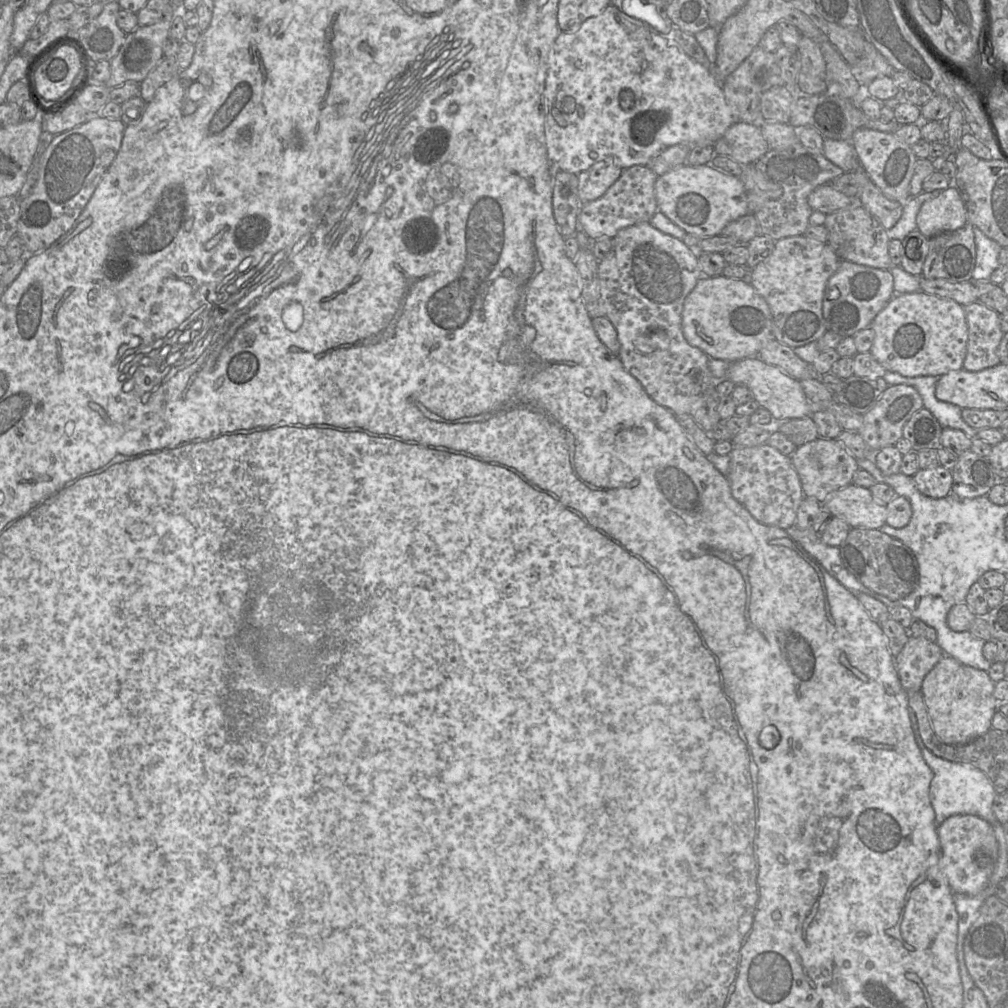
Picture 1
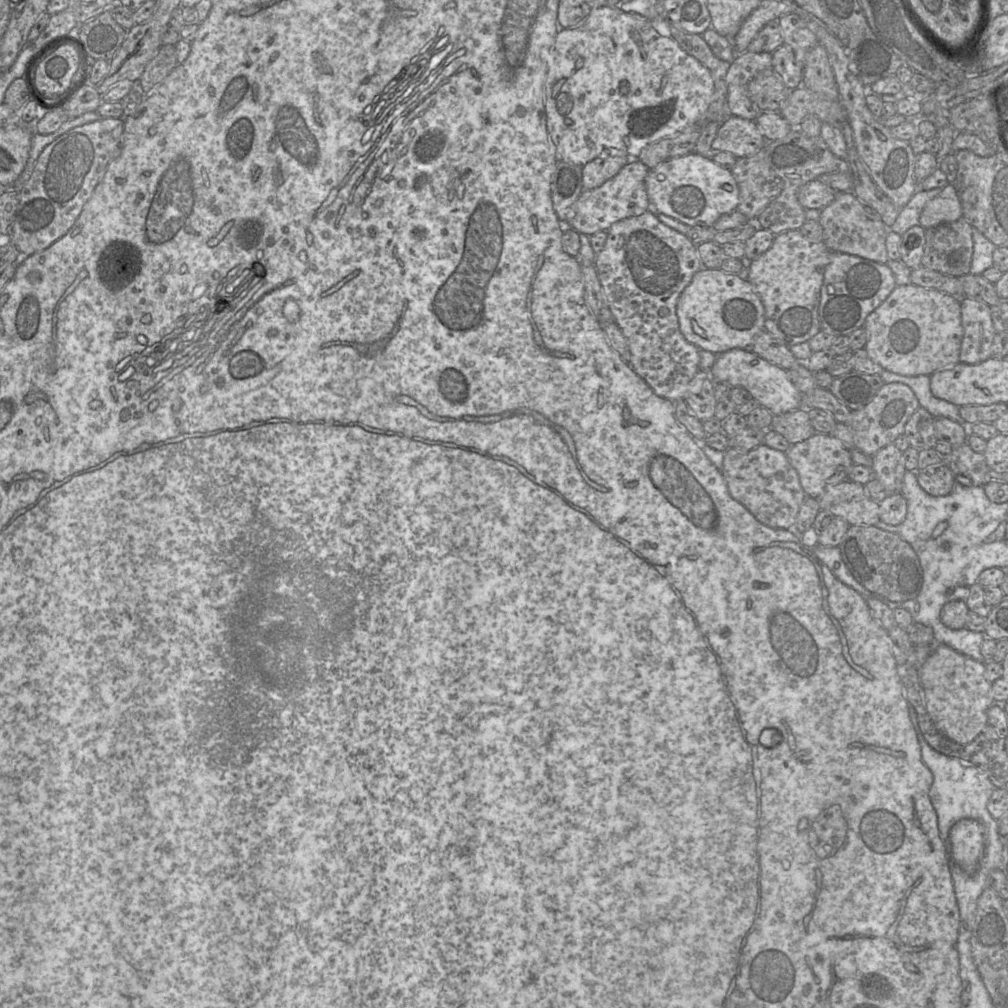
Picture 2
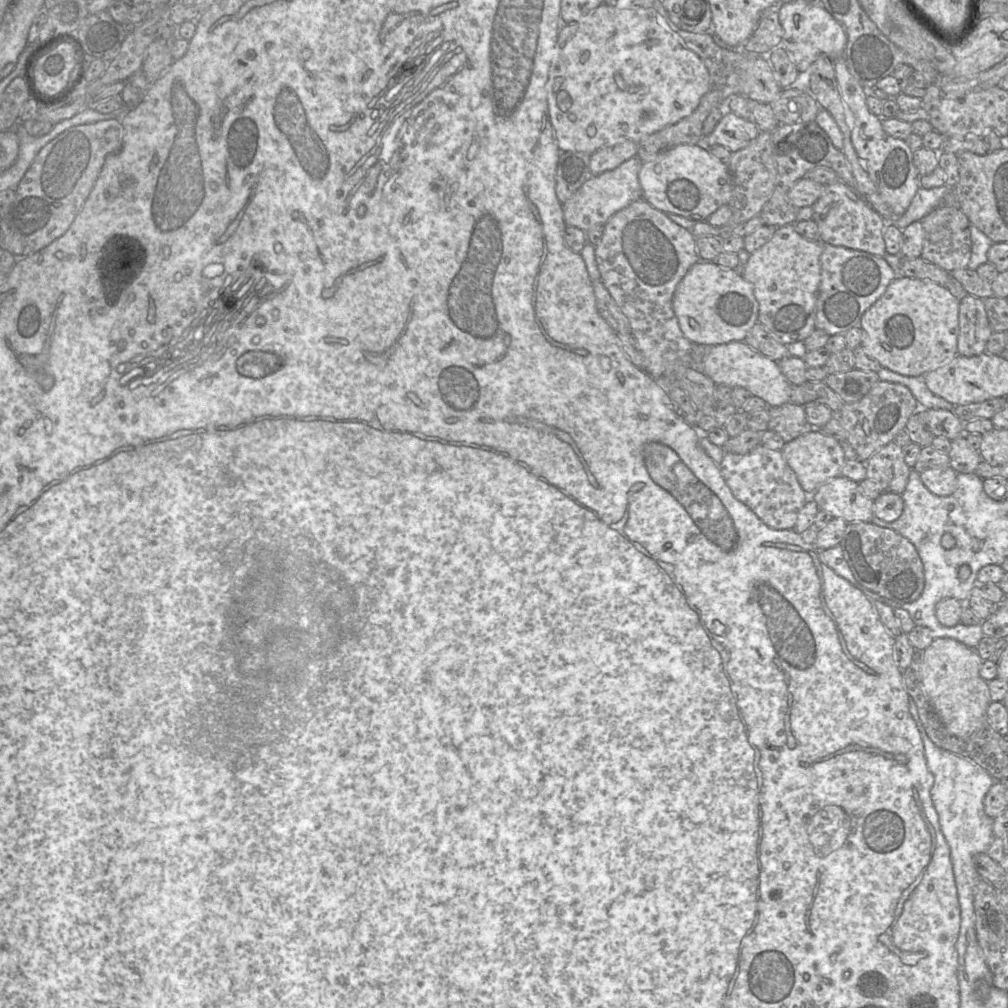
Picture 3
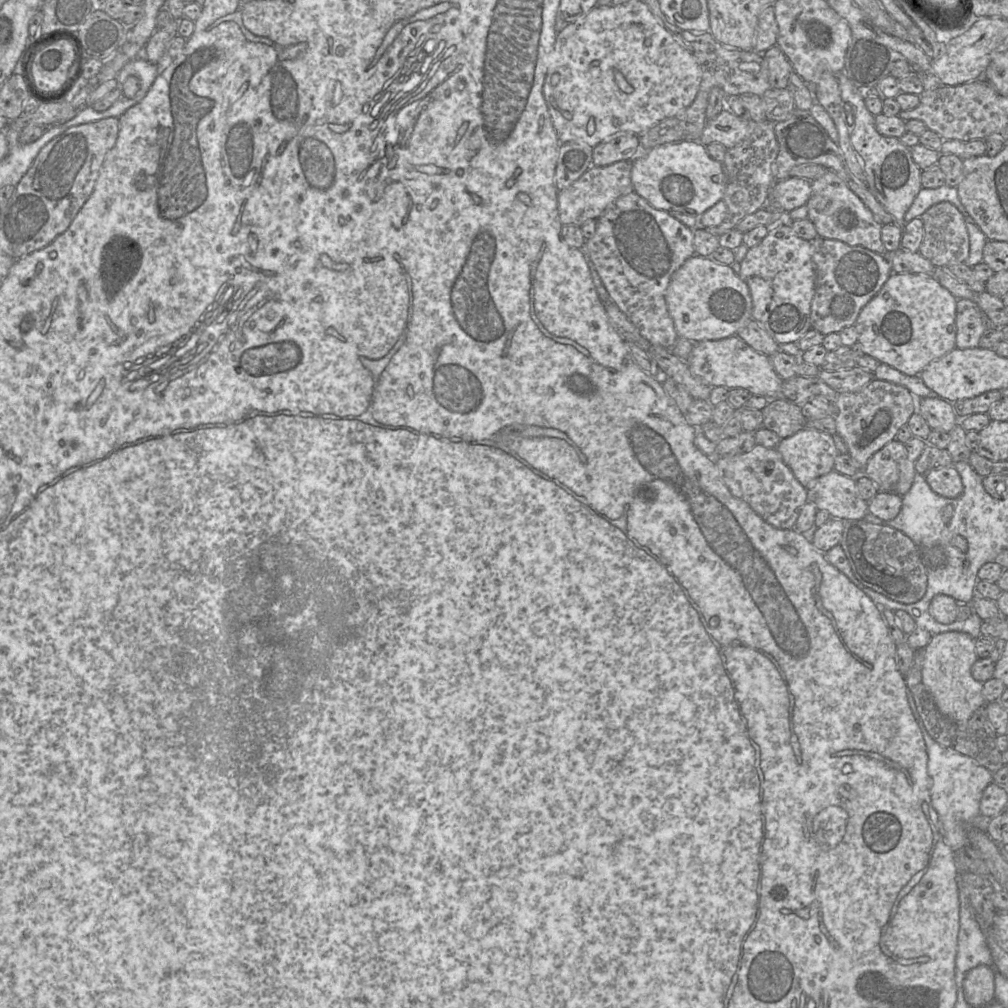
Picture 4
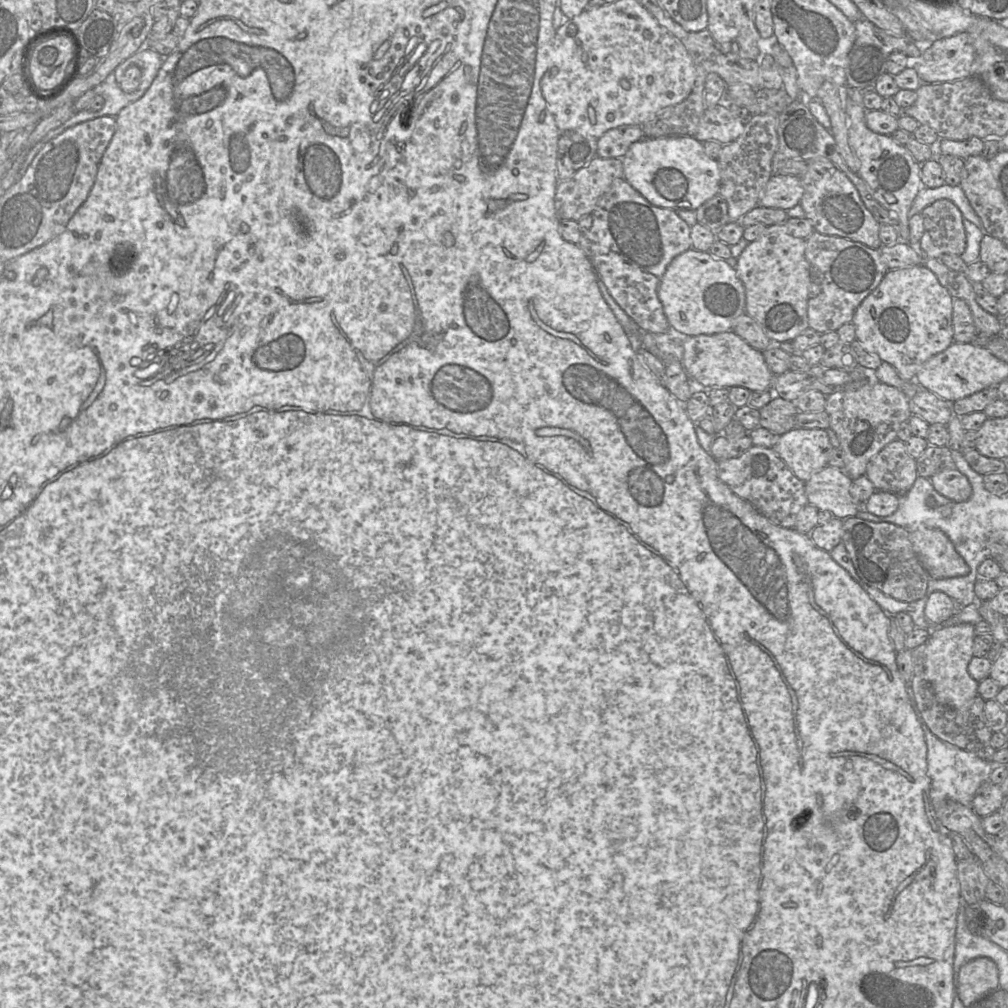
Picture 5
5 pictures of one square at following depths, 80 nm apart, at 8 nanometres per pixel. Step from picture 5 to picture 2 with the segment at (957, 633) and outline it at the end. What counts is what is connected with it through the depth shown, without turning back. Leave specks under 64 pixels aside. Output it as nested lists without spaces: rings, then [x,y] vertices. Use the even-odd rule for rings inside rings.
[[[946,644],[932,646],[932,652],[919,670],[927,711],[936,728],[955,743],[971,743],[988,725],[987,711],[995,701],[992,696],[992,683],[986,679],[985,672],[985,662],[976,661]]]

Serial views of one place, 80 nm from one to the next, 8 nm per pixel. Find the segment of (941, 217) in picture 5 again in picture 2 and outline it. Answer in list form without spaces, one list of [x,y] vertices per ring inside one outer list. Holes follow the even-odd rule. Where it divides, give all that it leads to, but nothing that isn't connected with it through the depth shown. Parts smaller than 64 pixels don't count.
[[[964,216],[927,228],[922,266],[955,277],[970,273],[974,249],[972,228]]]

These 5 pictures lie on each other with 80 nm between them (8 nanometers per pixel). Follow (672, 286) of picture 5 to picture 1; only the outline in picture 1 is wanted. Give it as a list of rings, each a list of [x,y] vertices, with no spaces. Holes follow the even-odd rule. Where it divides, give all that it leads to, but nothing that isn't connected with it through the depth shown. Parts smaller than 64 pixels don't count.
[[[701,276],[700,280],[684,301],[682,311],[682,331],[691,345],[709,358],[734,362],[751,356],[757,356],[772,336],[773,316],[766,300],[757,293],[751,284],[741,279]]]

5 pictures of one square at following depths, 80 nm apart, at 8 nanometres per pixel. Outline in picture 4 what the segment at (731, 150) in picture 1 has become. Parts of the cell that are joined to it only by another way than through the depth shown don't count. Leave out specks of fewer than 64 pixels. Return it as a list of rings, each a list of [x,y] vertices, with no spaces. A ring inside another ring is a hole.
[[[724,109],[714,119],[706,122],[700,142],[707,146],[713,142],[733,148],[751,134],[751,120],[744,120]]]

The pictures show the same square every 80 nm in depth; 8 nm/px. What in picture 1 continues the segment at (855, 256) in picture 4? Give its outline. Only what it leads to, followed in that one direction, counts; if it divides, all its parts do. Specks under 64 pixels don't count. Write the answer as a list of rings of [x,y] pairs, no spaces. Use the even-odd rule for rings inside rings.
[[[841,260],[837,271],[828,281],[823,297],[822,312],[827,330],[843,337],[852,337],[858,331],[870,327],[894,295],[894,280],[890,270]]]

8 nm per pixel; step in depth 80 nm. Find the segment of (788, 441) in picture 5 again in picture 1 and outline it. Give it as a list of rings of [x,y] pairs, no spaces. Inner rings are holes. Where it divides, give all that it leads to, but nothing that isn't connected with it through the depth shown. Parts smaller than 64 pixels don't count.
[[[822,437],[798,446],[791,460],[800,477],[804,497],[814,497],[820,503],[832,492],[853,483],[853,476],[859,469],[857,459],[837,439]]]

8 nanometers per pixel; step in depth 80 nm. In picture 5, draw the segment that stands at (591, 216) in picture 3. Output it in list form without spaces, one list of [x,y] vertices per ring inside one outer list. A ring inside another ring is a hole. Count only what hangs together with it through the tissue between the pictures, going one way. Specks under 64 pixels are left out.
[[[595,156],[571,178],[558,182],[555,193],[555,210],[558,218],[578,222],[583,216],[592,214],[599,198],[617,178],[624,178],[621,158],[600,158]]]

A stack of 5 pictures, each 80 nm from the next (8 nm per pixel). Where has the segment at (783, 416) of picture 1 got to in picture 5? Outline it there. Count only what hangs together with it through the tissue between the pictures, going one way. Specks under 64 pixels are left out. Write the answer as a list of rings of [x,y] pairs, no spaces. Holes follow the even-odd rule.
[[[734,331],[713,335],[689,336],[683,345],[682,364],[694,389],[732,388],[741,386],[752,392],[772,389],[774,374],[762,351],[753,348]]]

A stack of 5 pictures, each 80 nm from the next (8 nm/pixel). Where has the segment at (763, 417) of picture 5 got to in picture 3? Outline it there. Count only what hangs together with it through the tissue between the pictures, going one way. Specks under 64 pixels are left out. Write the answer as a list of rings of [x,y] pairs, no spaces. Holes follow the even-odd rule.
[[[793,402],[768,407],[768,429],[778,433],[785,443],[812,431],[814,427],[809,423],[804,408]]]

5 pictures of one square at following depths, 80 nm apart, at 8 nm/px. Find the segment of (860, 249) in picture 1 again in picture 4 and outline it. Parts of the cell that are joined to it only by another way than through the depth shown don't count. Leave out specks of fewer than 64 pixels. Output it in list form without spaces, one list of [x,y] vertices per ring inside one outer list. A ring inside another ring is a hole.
[[[832,170],[811,181],[811,196],[807,202],[808,219],[813,222],[820,237],[845,242],[850,246],[863,246],[875,253],[885,254],[881,238],[882,224],[872,211]]]

